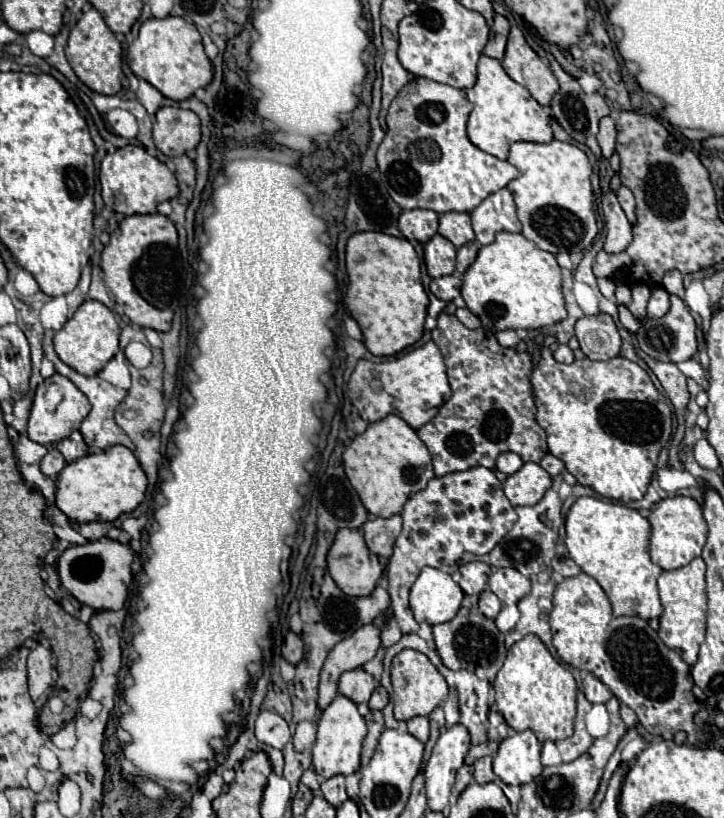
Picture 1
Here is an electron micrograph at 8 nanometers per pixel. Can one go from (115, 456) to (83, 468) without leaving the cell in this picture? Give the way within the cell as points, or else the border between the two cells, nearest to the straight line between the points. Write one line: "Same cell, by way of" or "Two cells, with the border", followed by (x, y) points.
Same cell, by way of (86, 465)

